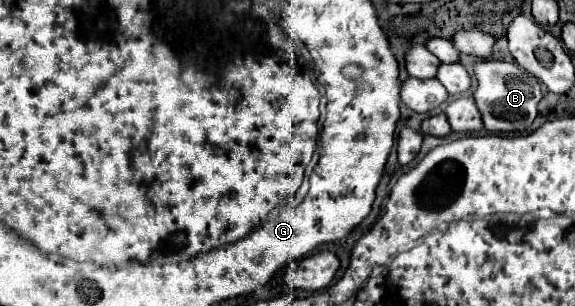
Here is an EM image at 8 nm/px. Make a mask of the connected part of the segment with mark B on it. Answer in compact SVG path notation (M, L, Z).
M479 60L473 64L477 88L473 92L475 104L483 116L483 124L489 132L521 134L527 132L537 116L537 104L541 100L541 84L525 68L505 60Z

